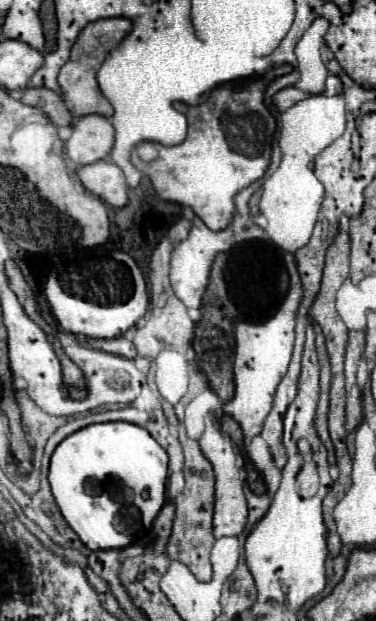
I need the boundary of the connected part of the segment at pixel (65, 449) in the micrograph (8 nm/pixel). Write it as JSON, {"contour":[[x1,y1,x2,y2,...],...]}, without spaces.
{"contour":[[127,421,95,423,71,433,57,445,51,457,49,485,65,521,91,551,125,549,141,543,143,537,149,535,151,523,165,503,167,463,169,457,165,449,147,433,147,429]]}

